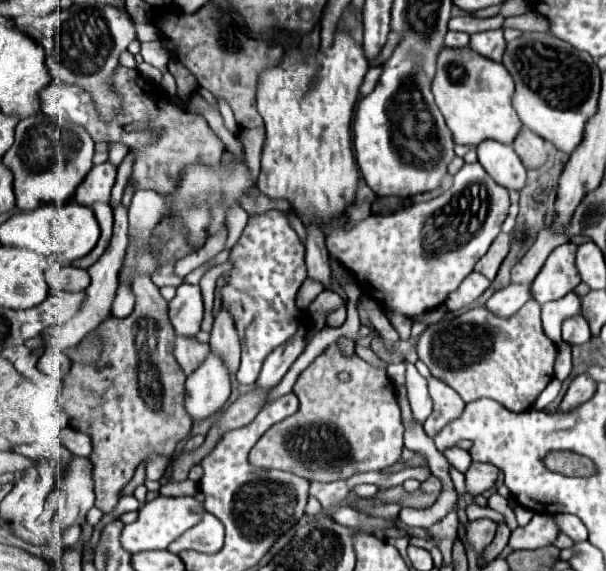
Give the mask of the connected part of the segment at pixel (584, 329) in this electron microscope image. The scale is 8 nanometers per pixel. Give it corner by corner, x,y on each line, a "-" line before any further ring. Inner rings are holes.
582,315
566,319
562,325
562,339
570,345
582,345
590,339
590,327

